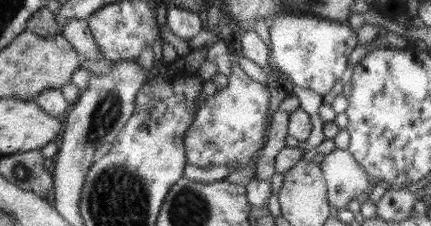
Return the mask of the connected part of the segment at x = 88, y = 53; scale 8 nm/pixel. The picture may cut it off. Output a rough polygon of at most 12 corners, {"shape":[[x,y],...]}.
{"shape":[[71,18],[59,32],[83,61],[103,57],[87,20]]}

